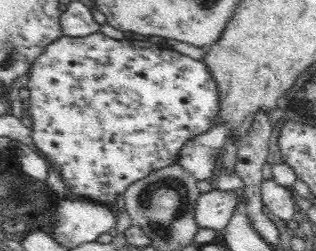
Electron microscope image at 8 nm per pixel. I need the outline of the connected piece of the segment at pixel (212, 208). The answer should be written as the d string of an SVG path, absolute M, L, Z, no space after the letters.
M213 190L209 194L201 194L195 208L196 224L219 234L227 228L238 209L238 203L238 196L234 192Z

